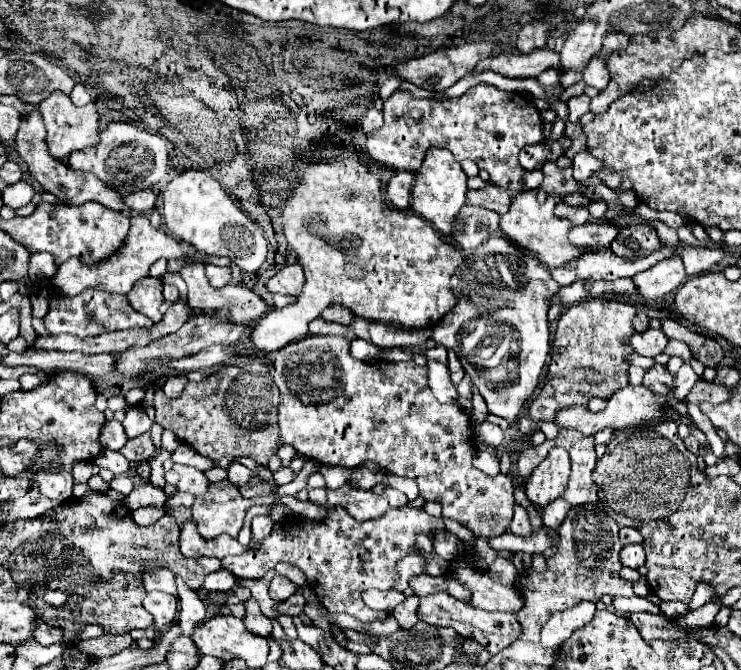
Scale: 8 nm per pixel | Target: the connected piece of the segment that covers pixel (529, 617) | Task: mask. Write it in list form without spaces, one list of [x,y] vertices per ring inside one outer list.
[[[590,502],[582,506],[574,506],[558,534],[560,534],[560,546],[554,556],[546,560],[546,570],[538,572],[534,568],[528,568],[518,576],[514,582],[516,590],[520,592],[524,600],[524,608],[516,614],[518,622],[522,624],[522,636],[520,640],[528,642],[540,642],[540,630],[548,622],[550,614],[556,610],[568,610],[582,600],[598,602],[604,594],[608,596],[632,596],[632,584],[624,578],[620,578],[620,550],[622,544],[618,540],[618,524],[602,510],[600,504]]]

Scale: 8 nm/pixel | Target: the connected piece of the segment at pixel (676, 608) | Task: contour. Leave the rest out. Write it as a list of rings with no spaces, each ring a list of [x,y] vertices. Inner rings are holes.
[[[665,602],[660,604],[659,608],[669,618],[681,618],[689,612],[687,604],[681,602]]]

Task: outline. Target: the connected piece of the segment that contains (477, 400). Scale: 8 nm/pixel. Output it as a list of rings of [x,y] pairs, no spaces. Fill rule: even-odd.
[[[473,386],[472,388],[474,418],[477,421],[484,422],[489,413],[488,408],[485,404],[483,397],[480,395],[478,389],[475,386]]]

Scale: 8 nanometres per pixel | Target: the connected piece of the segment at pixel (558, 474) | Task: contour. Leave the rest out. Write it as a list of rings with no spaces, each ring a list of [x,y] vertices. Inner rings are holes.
[[[552,448],[548,456],[526,478],[526,496],[540,512],[552,500],[560,498],[570,476],[570,460],[564,448]]]

